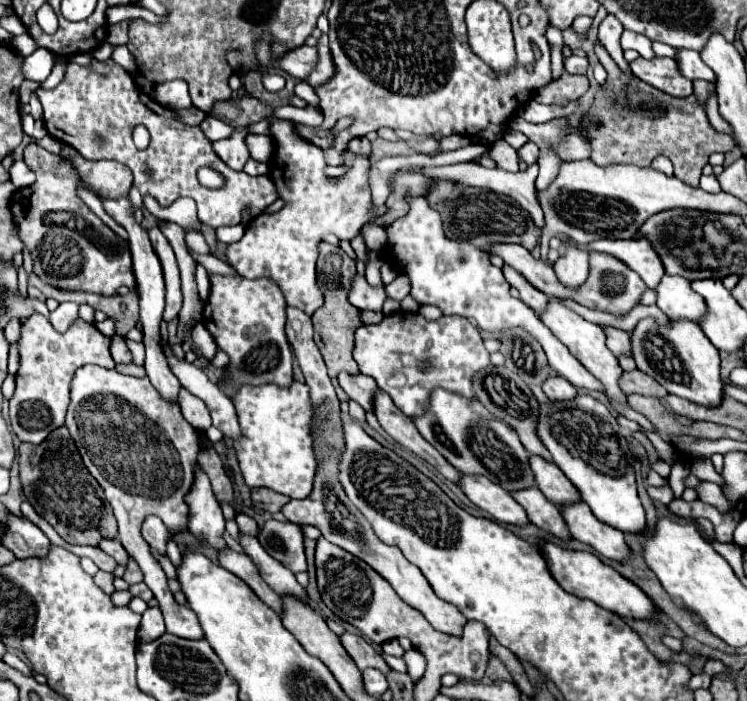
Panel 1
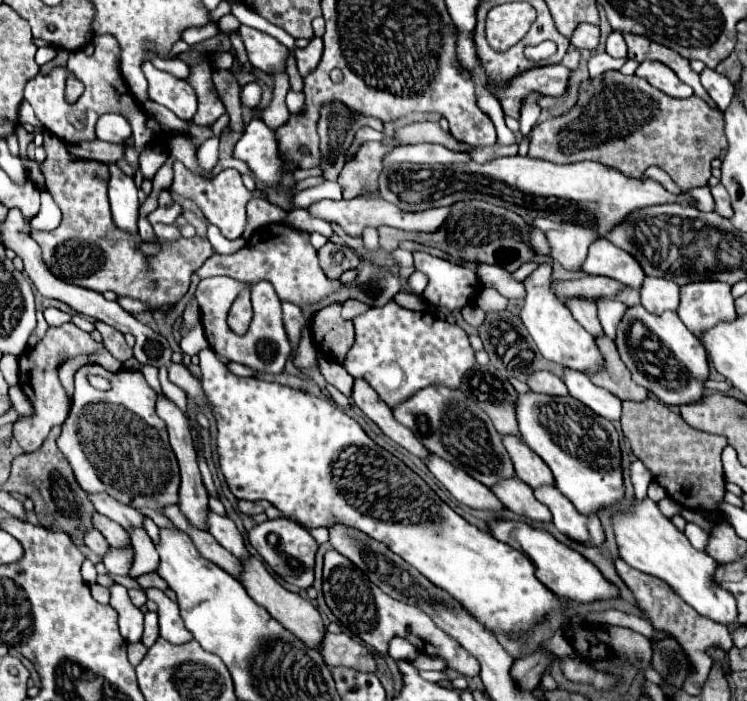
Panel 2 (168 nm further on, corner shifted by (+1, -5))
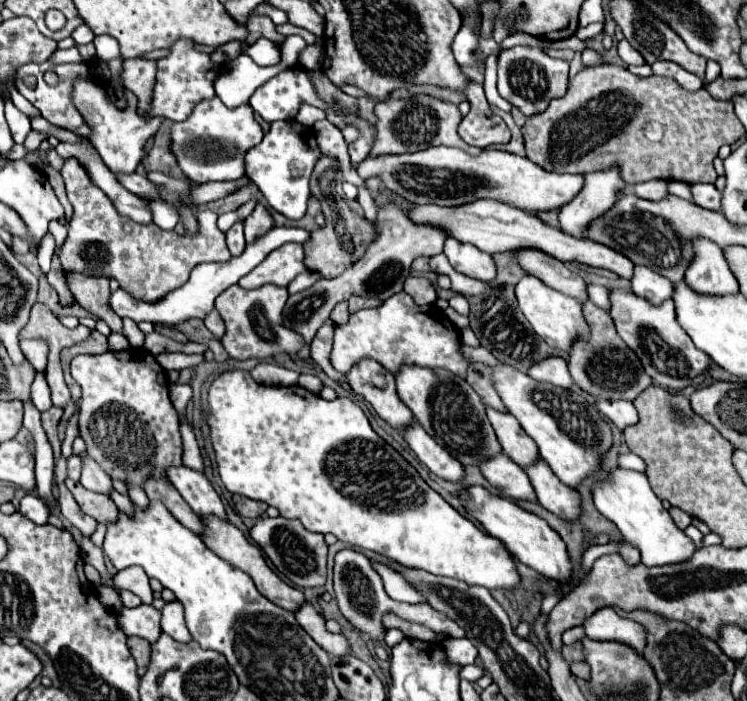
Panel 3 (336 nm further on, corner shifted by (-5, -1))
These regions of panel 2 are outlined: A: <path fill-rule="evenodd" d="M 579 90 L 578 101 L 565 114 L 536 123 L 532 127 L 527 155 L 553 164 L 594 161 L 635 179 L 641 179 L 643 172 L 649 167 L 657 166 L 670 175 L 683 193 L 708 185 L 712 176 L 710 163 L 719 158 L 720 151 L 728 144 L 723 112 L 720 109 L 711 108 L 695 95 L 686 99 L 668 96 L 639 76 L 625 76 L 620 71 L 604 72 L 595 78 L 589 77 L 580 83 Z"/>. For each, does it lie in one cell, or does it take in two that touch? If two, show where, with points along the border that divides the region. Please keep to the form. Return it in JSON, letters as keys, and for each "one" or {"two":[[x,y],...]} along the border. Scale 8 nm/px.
{"A":"one"}

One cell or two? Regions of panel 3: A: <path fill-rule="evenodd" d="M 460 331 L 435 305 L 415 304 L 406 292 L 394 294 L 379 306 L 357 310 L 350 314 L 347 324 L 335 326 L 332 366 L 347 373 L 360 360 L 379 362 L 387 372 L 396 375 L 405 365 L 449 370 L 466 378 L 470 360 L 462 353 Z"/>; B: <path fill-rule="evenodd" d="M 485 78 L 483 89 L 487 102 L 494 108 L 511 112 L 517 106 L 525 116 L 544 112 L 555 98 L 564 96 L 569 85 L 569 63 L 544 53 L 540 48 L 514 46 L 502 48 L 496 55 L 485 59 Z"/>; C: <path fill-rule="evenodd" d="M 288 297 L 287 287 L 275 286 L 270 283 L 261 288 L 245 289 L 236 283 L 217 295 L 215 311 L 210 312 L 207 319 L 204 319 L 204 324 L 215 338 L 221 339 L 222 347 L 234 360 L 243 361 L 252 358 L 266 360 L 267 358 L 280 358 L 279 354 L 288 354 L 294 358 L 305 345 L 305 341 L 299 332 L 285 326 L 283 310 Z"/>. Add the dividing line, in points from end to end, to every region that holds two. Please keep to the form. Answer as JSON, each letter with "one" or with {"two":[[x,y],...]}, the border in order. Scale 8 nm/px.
{"A":"one","B":{"two":[[497,56],[497,91],[512,105]]},"C":{"two":[[215,311],[219,314],[224,325],[224,332],[221,338]]}}

